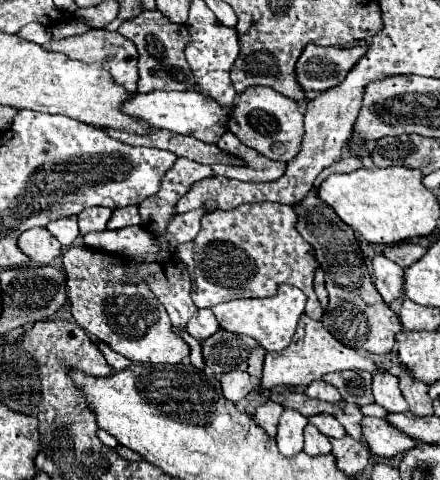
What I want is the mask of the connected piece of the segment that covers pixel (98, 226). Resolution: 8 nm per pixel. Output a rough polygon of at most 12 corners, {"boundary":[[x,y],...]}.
{"boundary":[[92,206],[78,214],[80,233],[102,231],[112,216],[106,206]]}

